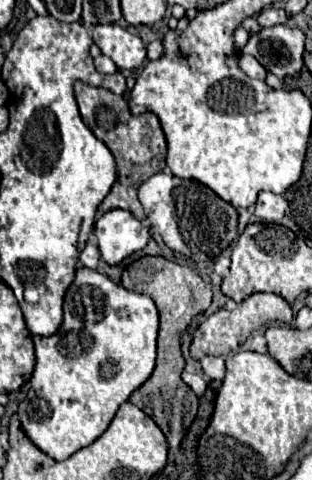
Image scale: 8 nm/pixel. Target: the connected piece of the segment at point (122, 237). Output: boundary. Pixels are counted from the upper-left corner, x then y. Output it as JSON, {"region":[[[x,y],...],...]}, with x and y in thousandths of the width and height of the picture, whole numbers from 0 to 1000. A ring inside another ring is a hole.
{"region":[[[359,435],[340,440],[301,465],[301,490],[314,494],[314,519],[346,552],[378,552],[423,527],[468,515],[481,481],[417,440]]]}

